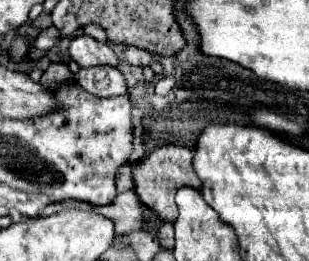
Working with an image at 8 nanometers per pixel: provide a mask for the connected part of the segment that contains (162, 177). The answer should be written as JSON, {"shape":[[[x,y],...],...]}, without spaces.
{"shape":[[[162,145],[158,149],[150,151],[148,155],[144,155],[142,159],[134,161],[130,167],[132,167],[134,185],[136,185],[136,195],[140,197],[140,201],[146,207],[156,211],[156,215],[162,221],[174,221],[176,219],[176,205],[174,205],[176,189],[180,189],[184,185],[200,189],[200,179],[192,171],[192,151],[186,147]]]}

